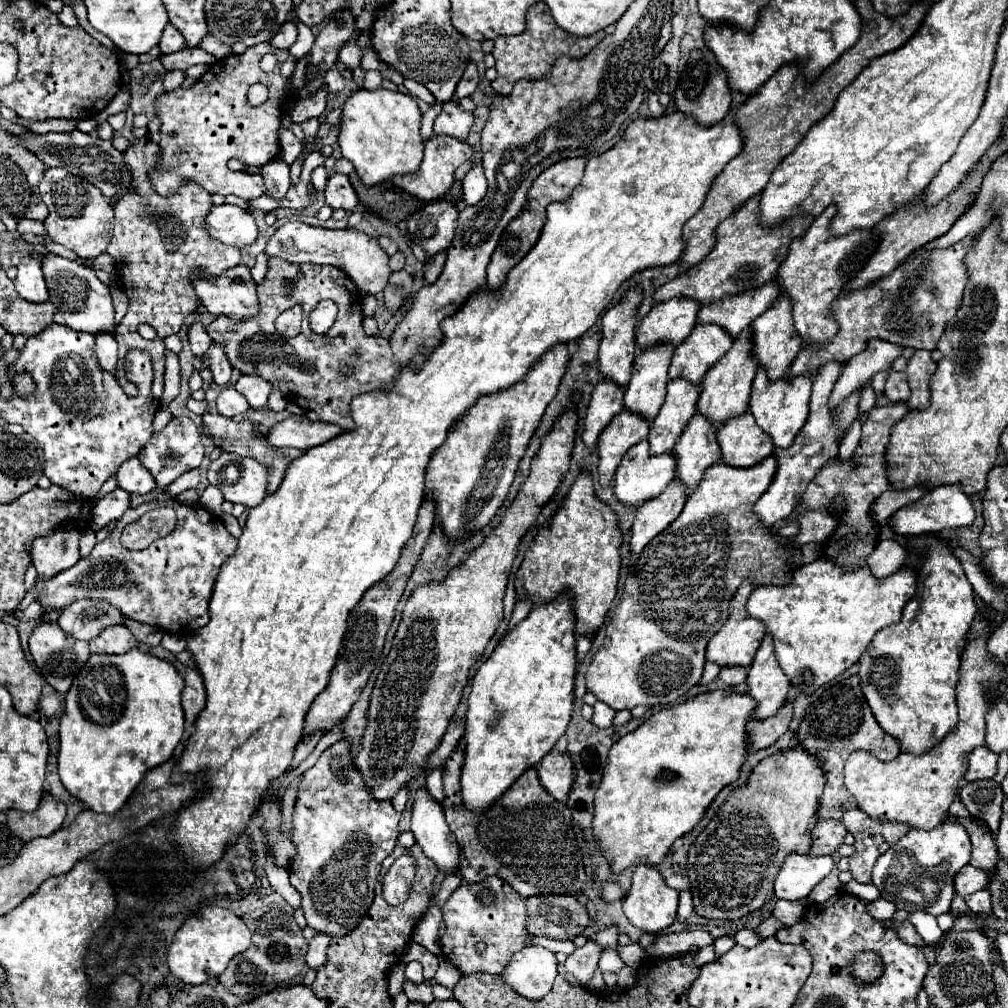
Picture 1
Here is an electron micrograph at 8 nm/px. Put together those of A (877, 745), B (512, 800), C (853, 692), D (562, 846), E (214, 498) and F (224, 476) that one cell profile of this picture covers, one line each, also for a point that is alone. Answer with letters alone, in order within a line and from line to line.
A C
B D
E
F

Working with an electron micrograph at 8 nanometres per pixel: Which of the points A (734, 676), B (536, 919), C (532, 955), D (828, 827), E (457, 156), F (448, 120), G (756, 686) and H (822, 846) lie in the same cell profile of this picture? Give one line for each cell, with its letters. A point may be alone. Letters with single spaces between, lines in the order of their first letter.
A
B
C
D H
E
F
G

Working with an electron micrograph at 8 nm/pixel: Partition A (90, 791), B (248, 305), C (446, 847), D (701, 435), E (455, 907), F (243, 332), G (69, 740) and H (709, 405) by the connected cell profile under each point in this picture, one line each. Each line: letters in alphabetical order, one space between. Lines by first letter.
A G
B
C
D
E
F
H

